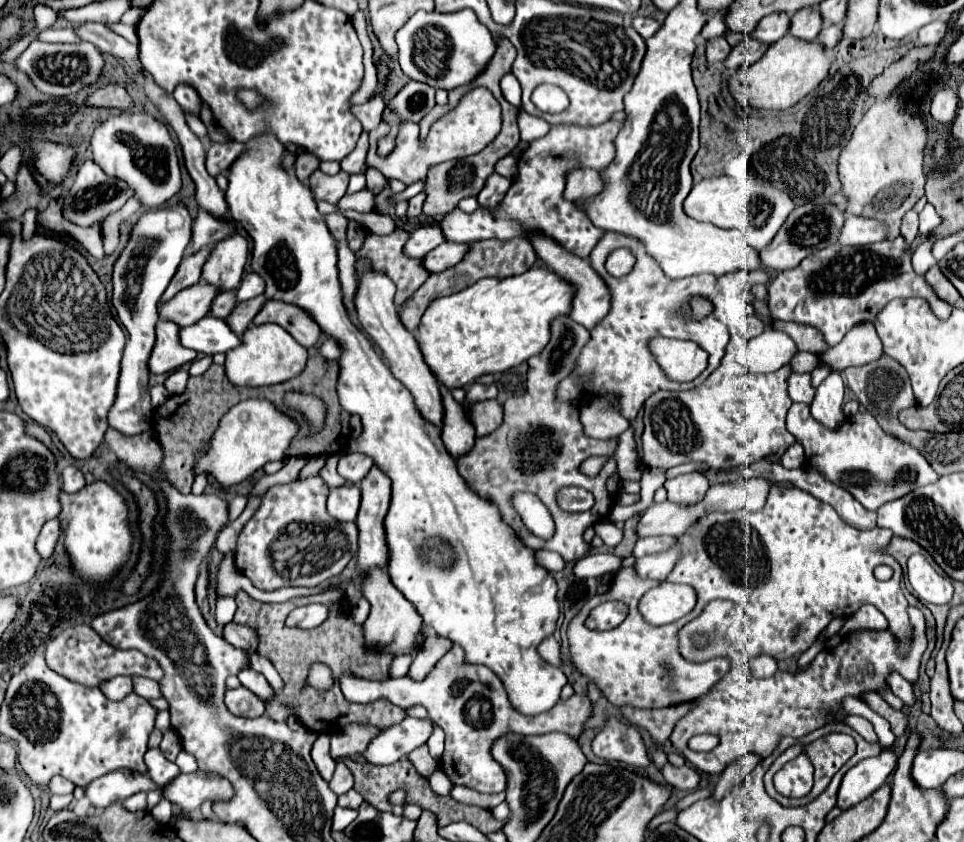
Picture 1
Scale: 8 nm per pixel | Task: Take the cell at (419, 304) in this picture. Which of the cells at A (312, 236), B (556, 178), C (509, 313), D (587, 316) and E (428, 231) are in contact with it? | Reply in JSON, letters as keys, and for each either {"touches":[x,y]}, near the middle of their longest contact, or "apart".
{"A":"apart","B":{"touches":[497,239]},"C":{"touches":[466,288]},"D":{"touches":[533,247]},"E":"apart"}

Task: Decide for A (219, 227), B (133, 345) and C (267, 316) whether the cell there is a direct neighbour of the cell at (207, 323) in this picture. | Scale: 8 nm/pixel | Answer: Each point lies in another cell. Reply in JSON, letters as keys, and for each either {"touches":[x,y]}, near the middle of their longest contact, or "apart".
{"A":"apart","B":"apart","C":"apart"}

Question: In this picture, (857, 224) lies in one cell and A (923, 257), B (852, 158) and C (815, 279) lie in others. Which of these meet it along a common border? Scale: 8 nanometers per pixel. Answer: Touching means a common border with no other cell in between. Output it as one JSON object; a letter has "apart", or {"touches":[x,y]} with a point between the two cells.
{"A":"apart","B":{"touches":[871,218]},"C":{"touches":[858,245]}}

